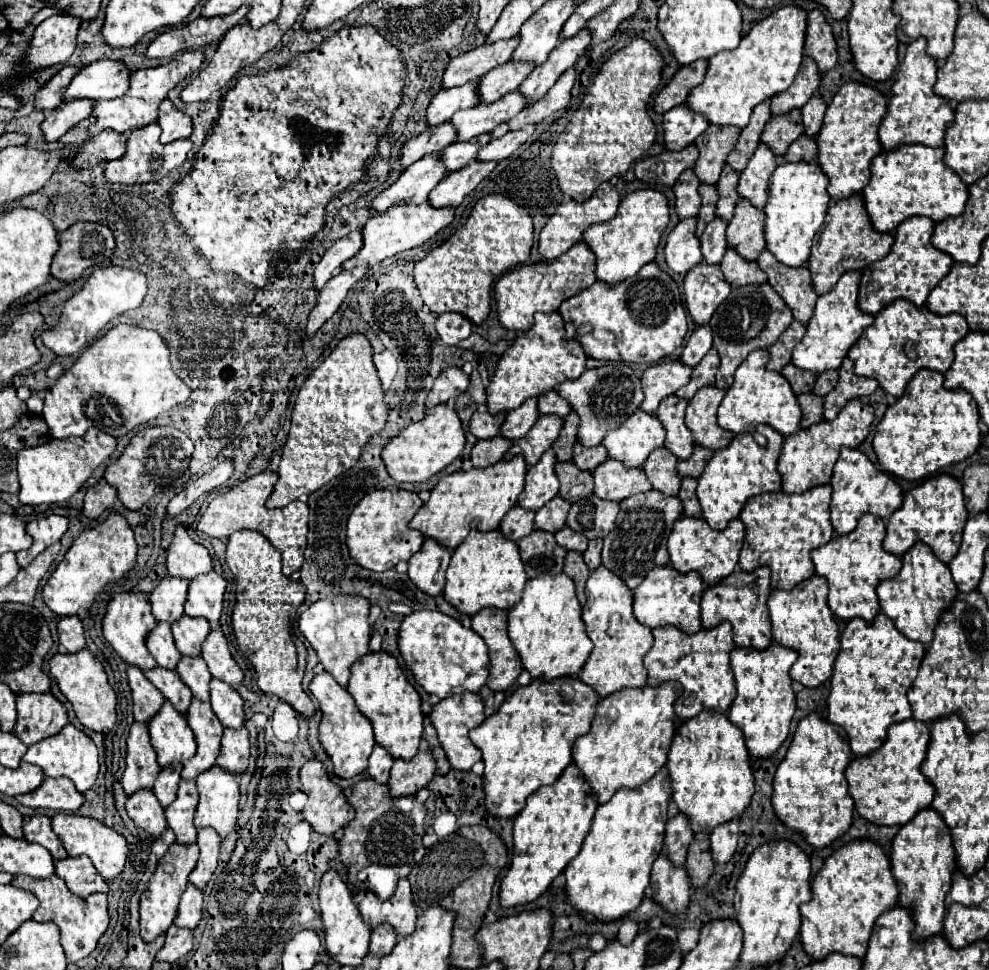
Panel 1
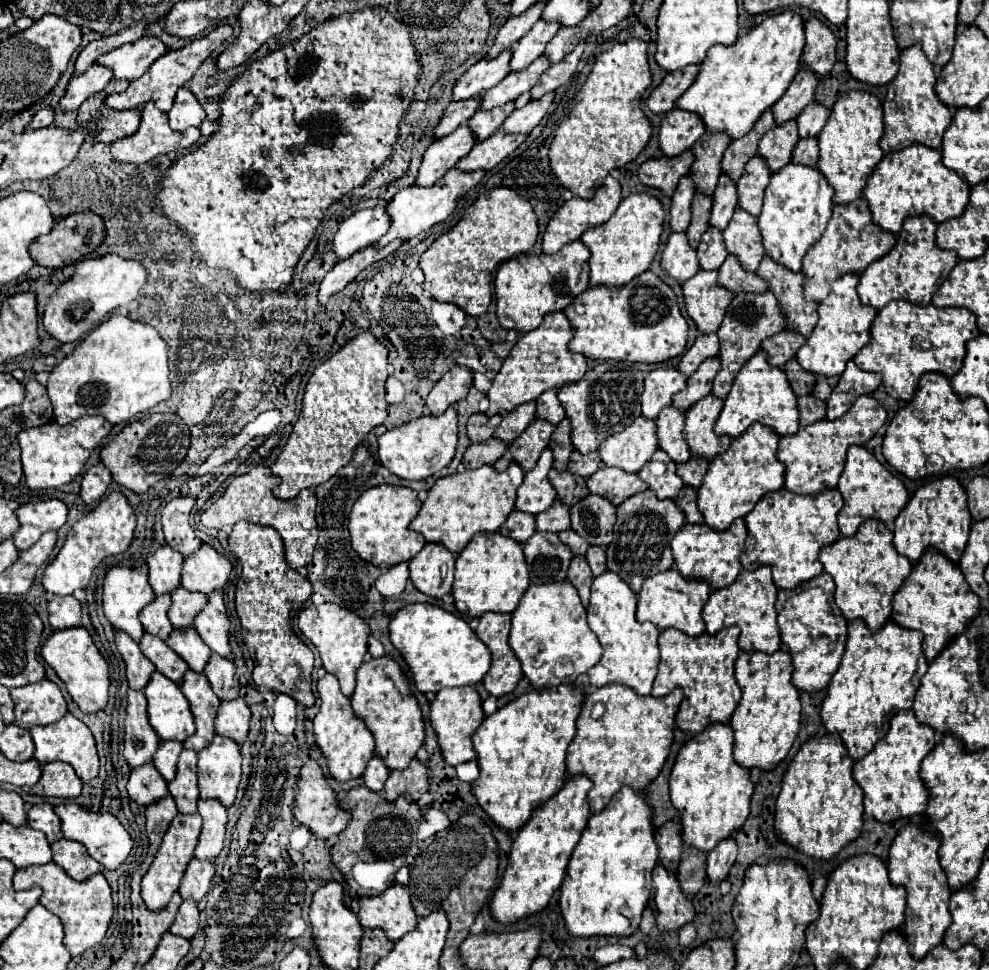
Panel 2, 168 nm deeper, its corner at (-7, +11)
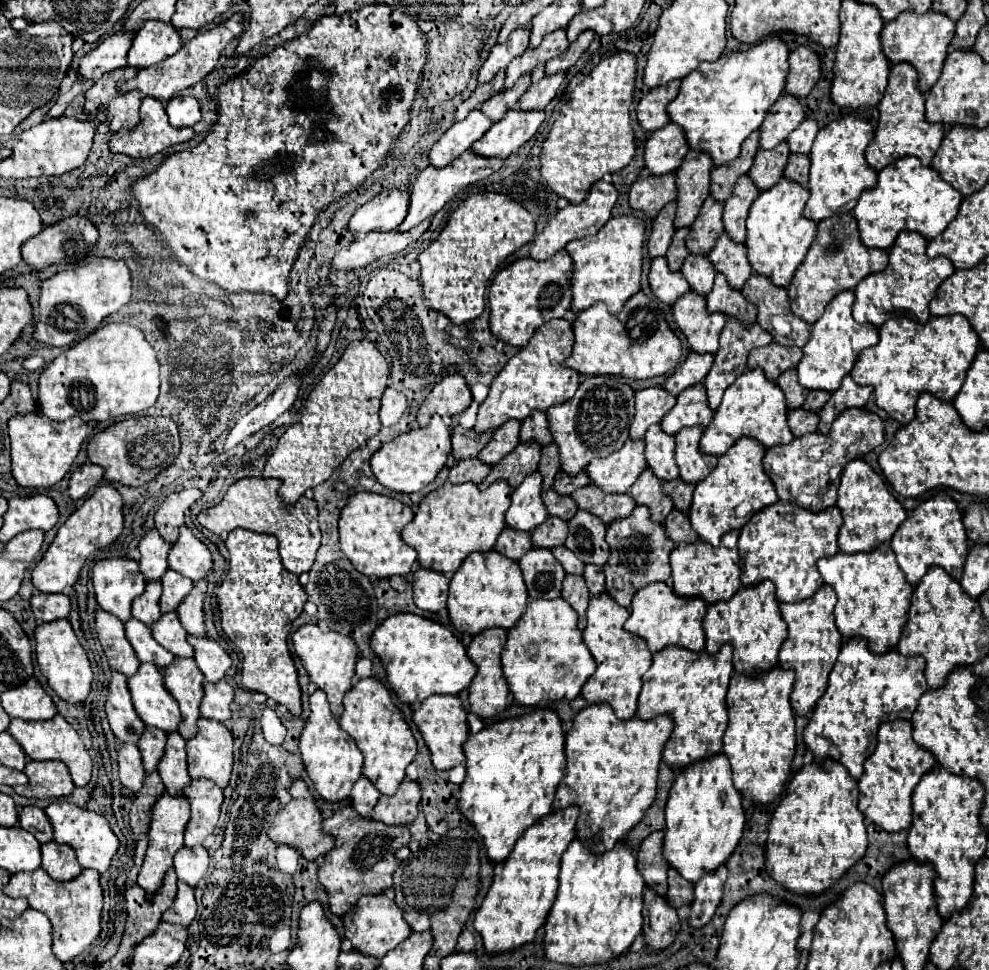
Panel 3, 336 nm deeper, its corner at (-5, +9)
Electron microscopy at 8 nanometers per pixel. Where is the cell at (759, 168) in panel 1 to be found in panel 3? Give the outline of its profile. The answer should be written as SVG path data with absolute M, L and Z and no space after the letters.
M742 175L734 187L732 197L724 203L724 229L734 241L742 243L746 239L746 217L750 205L758 195L758 187L750 179L750 175Z

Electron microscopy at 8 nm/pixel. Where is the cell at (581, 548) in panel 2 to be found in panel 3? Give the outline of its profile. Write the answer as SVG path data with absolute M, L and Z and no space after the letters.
M556 547L554 551L554 557L562 563L562 567L564 567L564 571L566 573L576 573L576 575L582 575L582 571L584 571L584 563L582 561L578 561L576 559L576 555L568 549L568 547Z

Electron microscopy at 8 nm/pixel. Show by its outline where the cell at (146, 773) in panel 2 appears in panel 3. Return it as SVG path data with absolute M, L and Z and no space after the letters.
M122 743L118 745L118 763L120 763L120 781L132 793L138 793L144 787L146 771L142 767L142 755L136 745Z

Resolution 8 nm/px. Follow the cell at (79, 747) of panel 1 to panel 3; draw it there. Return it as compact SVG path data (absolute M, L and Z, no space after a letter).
M56 715L50 721L22 721L22 719L12 719L8 731L14 735L14 739L22 745L24 753L34 759L34 761L50 761L50 759L58 759L62 763L66 763L76 787L84 787L90 781L92 775L92 759L80 739L80 735L76 733L76 729L62 717Z

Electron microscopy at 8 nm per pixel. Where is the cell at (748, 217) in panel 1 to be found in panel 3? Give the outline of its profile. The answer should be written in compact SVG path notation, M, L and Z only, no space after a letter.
M726 231L718 237L714 249L708 253L716 271L724 273L734 289L740 289L752 273L750 261L746 259L746 245L734 243Z

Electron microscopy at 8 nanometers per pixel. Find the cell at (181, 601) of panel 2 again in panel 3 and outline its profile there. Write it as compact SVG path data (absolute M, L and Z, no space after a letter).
M168 569L166 575L162 577L162 587L164 587L164 591L160 597L160 611L166 615L166 613L178 609L182 599L192 591L194 583L186 577L182 577L180 573Z

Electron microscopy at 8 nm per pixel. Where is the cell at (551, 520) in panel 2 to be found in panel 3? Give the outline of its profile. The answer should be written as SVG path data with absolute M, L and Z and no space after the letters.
M552 515L532 531L532 545L534 547L558 547L564 545L568 535L568 523L564 519L554 519Z

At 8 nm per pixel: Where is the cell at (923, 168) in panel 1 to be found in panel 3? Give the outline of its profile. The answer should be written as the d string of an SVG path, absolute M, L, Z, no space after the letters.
M912 155L894 161L890 167L884 167L878 173L878 183L872 189L866 189L858 205L854 207L854 217L858 221L862 243L876 249L890 249L900 231L916 231L928 241L940 235L958 215L962 195L946 183L938 171L920 163Z

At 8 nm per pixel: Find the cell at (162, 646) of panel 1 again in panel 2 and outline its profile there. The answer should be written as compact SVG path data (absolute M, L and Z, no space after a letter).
M158 595L152 603L148 603L140 611L140 623L144 629L160 639L166 639L168 633L172 631L172 625L168 621L168 605L170 605L170 595Z

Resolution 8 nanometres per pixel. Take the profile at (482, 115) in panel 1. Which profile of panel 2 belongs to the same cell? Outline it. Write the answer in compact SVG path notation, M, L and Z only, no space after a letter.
M540 55L532 65L528 65L522 71L510 71L508 77L504 77L504 81L500 81L496 87L488 89L482 95L482 109L494 109L500 107L508 101L514 101L520 93L530 91L536 81L540 79L540 75L550 67L550 59L546 55Z

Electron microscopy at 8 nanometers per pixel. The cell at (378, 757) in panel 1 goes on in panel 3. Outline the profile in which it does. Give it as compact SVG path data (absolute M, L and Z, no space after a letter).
M362 775L362 777L356 781L356 785L354 785L350 797L352 797L352 807L354 807L360 815L364 815L364 817L370 815L370 811L374 809L374 805L376 805L378 799L380 799L378 789L374 787L374 783L370 783L370 781L366 779L366 775Z

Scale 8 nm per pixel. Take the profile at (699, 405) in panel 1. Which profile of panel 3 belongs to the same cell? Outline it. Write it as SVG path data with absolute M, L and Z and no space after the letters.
M684 427L676 437L676 463L680 467L680 477L688 483L702 481L718 463L714 455L702 455L700 437L702 427Z

